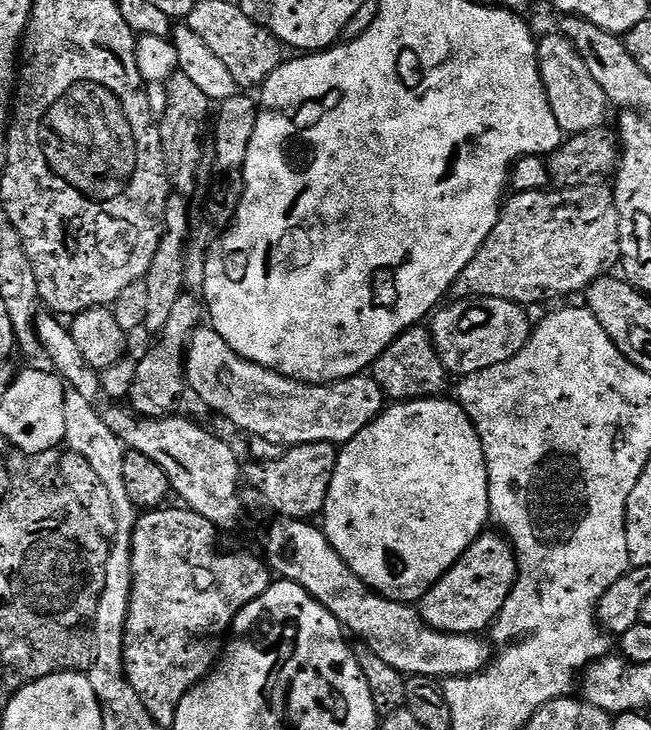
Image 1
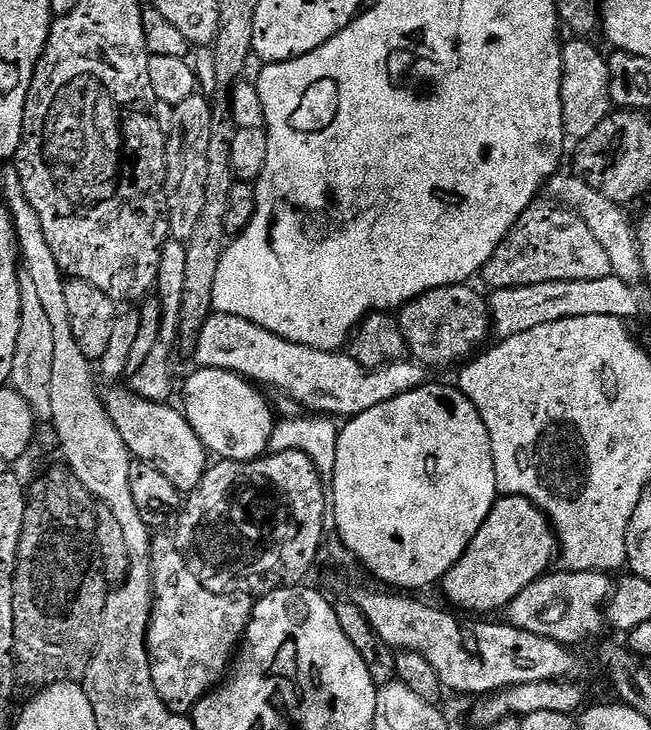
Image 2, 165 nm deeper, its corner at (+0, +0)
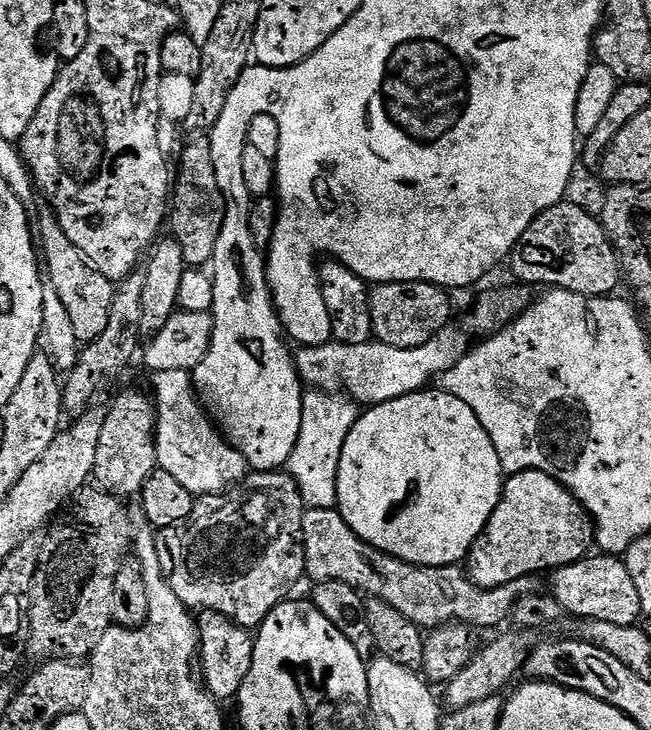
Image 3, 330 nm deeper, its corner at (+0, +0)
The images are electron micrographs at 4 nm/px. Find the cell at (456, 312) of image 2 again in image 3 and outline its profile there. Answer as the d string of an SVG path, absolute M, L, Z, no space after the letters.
M421 280L375 285L368 297L373 337L381 344L399 348L413 348L430 342L430 338L453 319L452 300L448 296L451 295L437 284Z

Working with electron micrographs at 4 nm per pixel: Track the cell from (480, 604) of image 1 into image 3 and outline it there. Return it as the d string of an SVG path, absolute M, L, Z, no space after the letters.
M526 470L505 479L498 506L494 506L494 514L490 514L490 522L486 522L482 534L468 552L466 571L480 588L497 588L518 578L548 574L557 568L578 562L589 555L593 544L592 518L578 502L578 498L574 498L574 494L570 494L570 490L566 490L566 486L559 484L550 474Z

